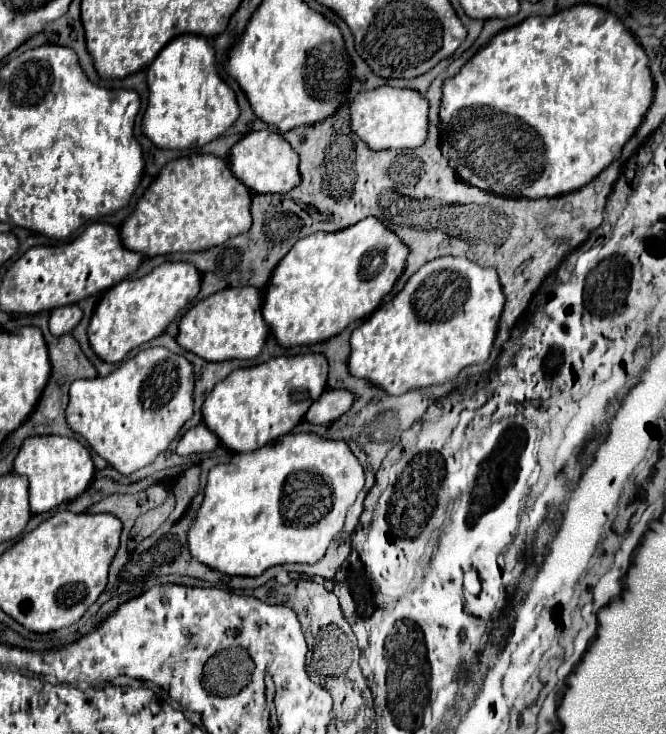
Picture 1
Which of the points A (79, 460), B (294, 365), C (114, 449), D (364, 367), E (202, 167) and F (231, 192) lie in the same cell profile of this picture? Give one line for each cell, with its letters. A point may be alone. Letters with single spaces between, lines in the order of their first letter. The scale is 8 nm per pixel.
A
B
C
D
E F

